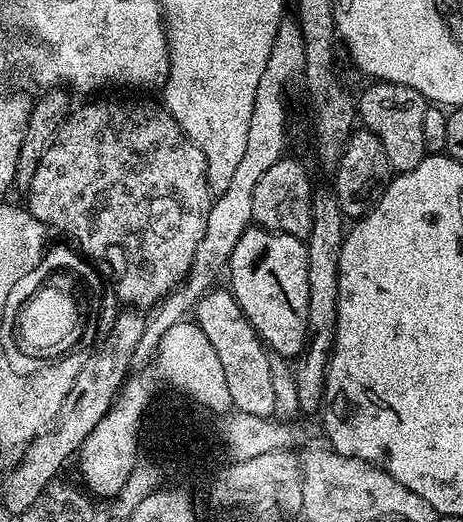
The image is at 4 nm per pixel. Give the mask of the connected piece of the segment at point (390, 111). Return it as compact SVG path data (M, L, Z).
M373 81L368 84L370 87L356 100L356 114L363 124L364 130L375 133L379 142L383 144L383 150L387 152L387 161L394 172L410 171L419 165L426 157L426 150L423 139L423 117L427 101L415 89L411 89L402 83L382 83Z

